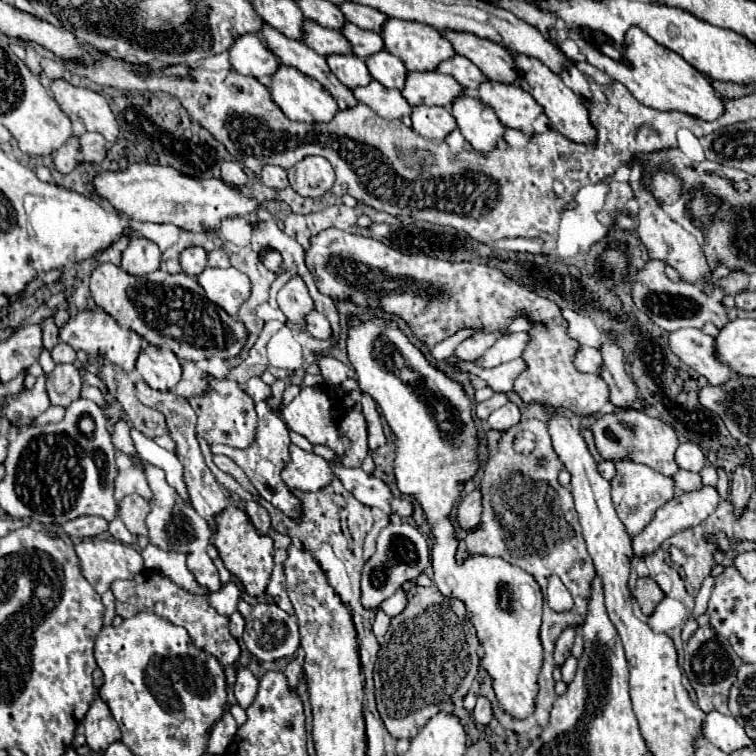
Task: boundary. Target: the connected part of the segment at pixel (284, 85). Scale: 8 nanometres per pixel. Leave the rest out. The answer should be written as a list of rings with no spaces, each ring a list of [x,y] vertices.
[[[281,65],[275,75],[271,77],[271,99],[279,105],[279,109],[293,121],[307,121],[307,123],[321,123],[321,121],[331,121],[333,115],[339,111],[335,99],[331,93],[321,85],[315,83],[315,79],[303,75],[301,71],[295,71],[295,67]]]

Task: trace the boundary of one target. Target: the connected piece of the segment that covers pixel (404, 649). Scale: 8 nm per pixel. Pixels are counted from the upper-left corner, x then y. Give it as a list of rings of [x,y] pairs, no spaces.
[[[413,581],[403,583],[401,589],[407,595],[407,607],[403,613],[391,619],[385,643],[381,645],[377,661],[381,689],[379,685],[375,685],[375,695],[377,709],[381,713],[387,731],[395,739],[399,737],[413,739],[425,727],[425,723],[443,709],[445,703],[449,701],[453,703],[453,699],[461,701],[467,695],[479,673],[479,641],[475,635],[475,627],[467,617],[465,605],[459,599],[449,599],[441,595],[435,585],[419,587]]]

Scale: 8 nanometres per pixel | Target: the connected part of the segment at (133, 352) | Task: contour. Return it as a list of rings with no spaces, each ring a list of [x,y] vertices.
[[[103,309],[95,311],[81,311],[77,317],[69,319],[61,329],[59,329],[59,339],[73,349],[83,349],[85,353],[99,353],[101,357],[107,357],[111,363],[121,365],[125,371],[133,371],[135,359],[141,349],[141,337],[129,329],[119,327],[111,315],[107,315]]]

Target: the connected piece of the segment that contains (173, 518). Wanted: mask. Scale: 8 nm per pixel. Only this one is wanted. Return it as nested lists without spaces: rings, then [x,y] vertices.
[[[139,463],[139,469],[145,473],[147,483],[153,491],[153,497],[149,499],[151,513],[147,517],[149,543],[155,543],[157,547],[167,547],[167,551],[187,551],[187,569],[195,575],[195,579],[199,579],[199,583],[203,583],[203,587],[211,587],[211,591],[215,591],[215,587],[221,587],[221,581],[213,559],[207,555],[211,539],[209,523],[193,509],[193,505],[183,503],[183,499],[175,495],[175,489],[165,481],[165,475],[163,471],[159,471],[159,467],[147,467],[147,463]]]

